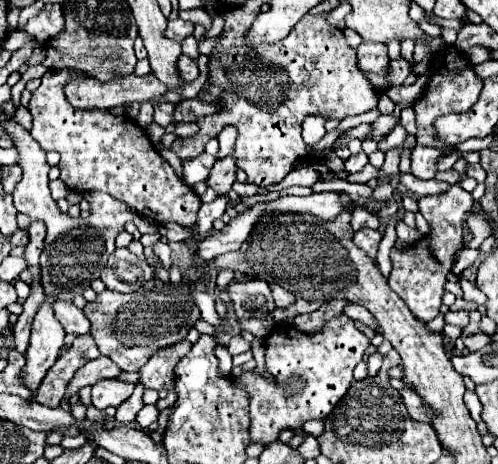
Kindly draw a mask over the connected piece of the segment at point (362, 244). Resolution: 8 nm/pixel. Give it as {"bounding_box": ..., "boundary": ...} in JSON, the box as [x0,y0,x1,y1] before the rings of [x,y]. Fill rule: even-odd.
{"bounding_box":[354,227,382,259],"boundary":[[[362,227],[362,229],[358,229],[358,231],[354,233],[354,243],[356,243],[362,251],[366,251],[366,255],[368,255],[370,259],[376,257],[380,239],[382,239],[382,235],[380,235],[378,231],[374,231],[374,229],[368,229],[368,227]]]}

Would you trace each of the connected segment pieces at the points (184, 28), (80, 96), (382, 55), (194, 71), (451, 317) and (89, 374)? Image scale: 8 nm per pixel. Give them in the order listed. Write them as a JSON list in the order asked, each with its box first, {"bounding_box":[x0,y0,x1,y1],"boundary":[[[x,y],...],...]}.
[{"bounding_box":[164,19,194,41],"boundary":[[[172,19],[168,21],[168,29],[164,31],[164,37],[174,39],[174,41],[182,41],[184,37],[194,33],[194,25],[190,21],[182,21],[182,19]]]},{"bounding_box":[64,73,168,109],"boundary":[[[154,73],[144,77],[128,75],[116,81],[100,83],[96,79],[76,79],[64,87],[68,103],[80,109],[112,109],[128,103],[150,101],[152,97],[164,95],[168,89],[156,81]]]},{"bounding_box":[356,41,388,93],"boundary":[[[362,41],[356,49],[356,65],[372,83],[376,93],[384,93],[388,87],[388,49],[382,43],[368,43]]]},{"bounding_box":[176,55,198,81],"boundary":[[[180,55],[180,61],[176,61],[176,69],[180,69],[180,77],[184,77],[184,81],[194,81],[198,77],[198,65],[188,55]]]},{"bounding_box":[446,311,468,327],"boundary":[[[448,311],[446,313],[446,323],[452,323],[452,325],[458,325],[458,327],[466,327],[468,325],[468,311],[456,311],[456,313],[452,313],[452,311]]]},{"bounding_box":[66,357,122,405],"boundary":[[[98,357],[94,361],[88,361],[84,367],[80,367],[74,377],[70,379],[68,383],[68,389],[66,389],[66,403],[70,405],[70,397],[76,395],[82,387],[86,385],[94,385],[96,381],[102,381],[102,379],[112,379],[112,377],[118,377],[122,371],[116,369],[116,365],[108,359],[108,357]]]}]

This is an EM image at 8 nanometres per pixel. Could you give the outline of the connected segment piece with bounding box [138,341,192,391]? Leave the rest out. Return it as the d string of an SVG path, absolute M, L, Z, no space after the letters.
M180 341L178 345L172 345L170 349L160 349L160 353L154 353L152 359L138 371L140 379L138 383L144 389L174 389L174 367L176 363L190 351L192 343L190 341Z

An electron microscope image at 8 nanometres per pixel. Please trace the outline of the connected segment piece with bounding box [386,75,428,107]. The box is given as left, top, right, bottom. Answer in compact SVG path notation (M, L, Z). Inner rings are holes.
M428 75L418 77L418 81L416 81L414 85L410 85L410 87L406 87L406 85L402 85L402 87L390 87L390 89L386 91L386 95L388 95L396 105L408 107L408 105L412 105L412 101L414 101L420 93L424 93L424 85L428 85Z

